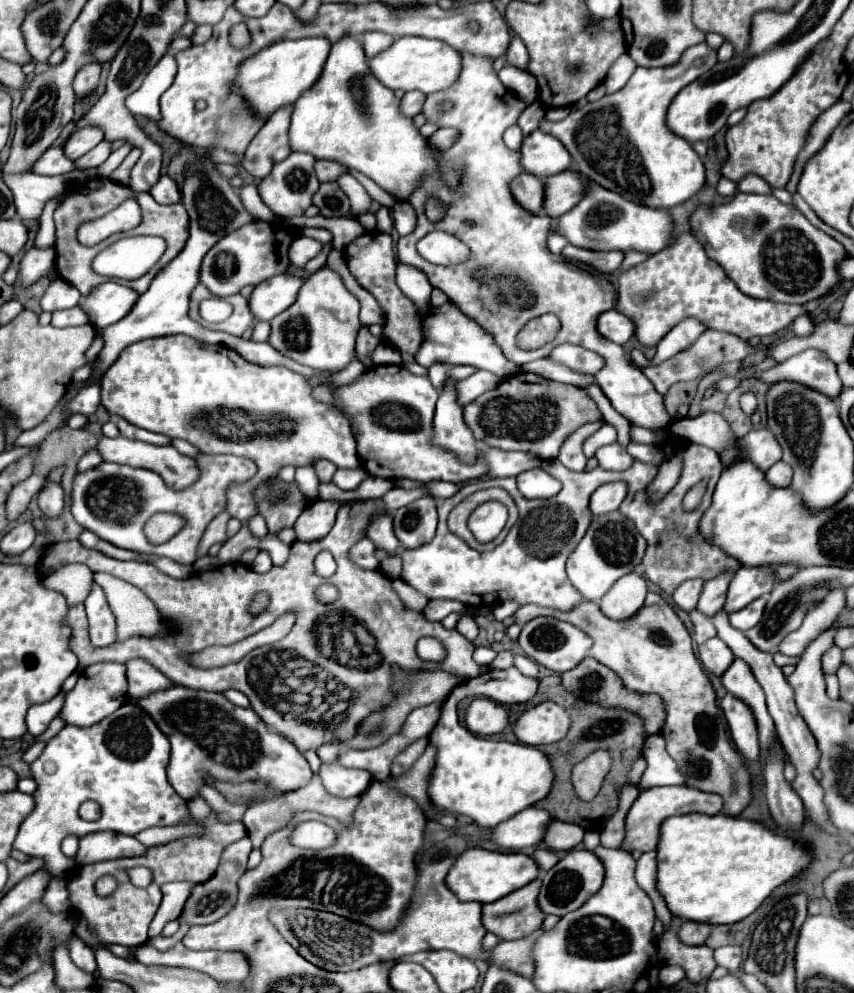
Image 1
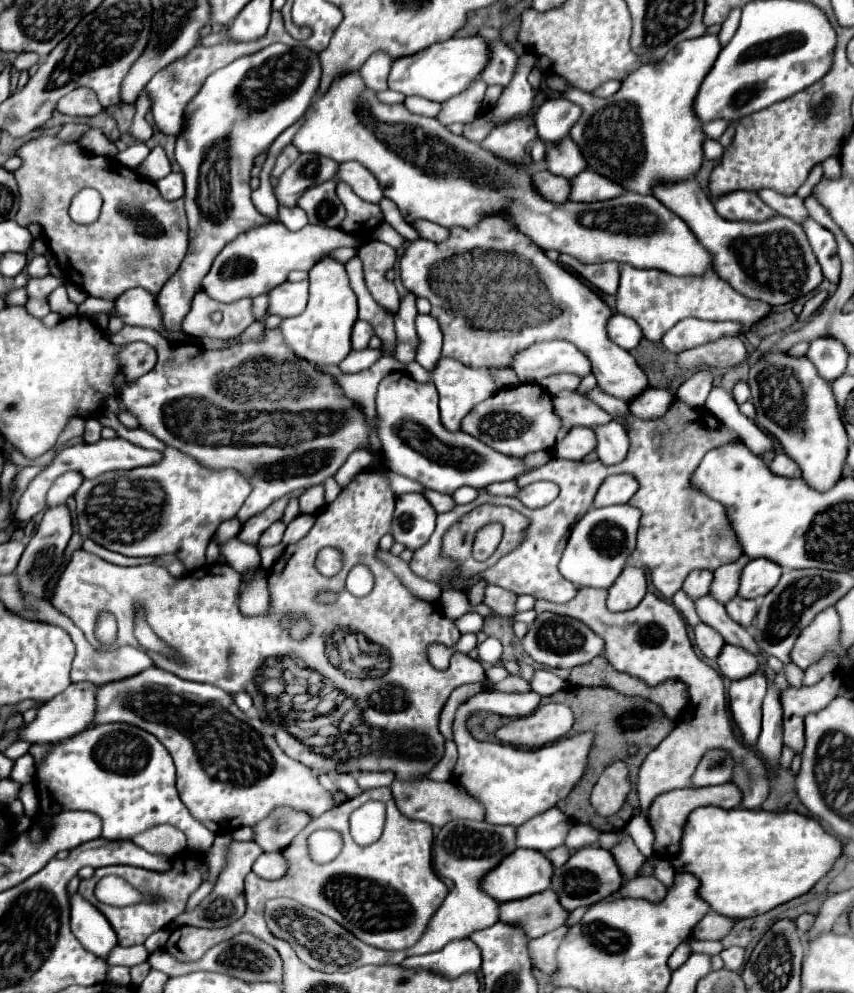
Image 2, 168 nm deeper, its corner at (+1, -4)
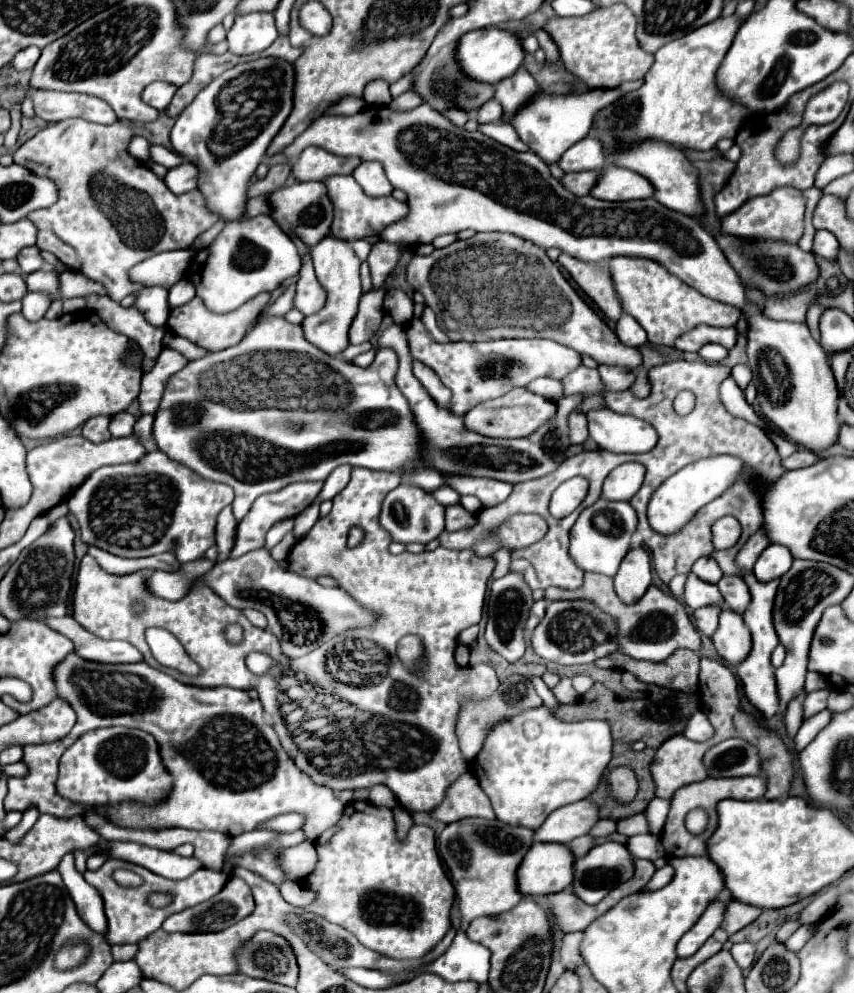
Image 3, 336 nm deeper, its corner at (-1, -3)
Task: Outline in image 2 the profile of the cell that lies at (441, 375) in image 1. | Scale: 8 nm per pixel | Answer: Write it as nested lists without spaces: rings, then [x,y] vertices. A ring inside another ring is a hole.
[[[419,314],[415,320],[415,328],[417,328],[417,336],[419,336],[419,348],[417,348],[417,356],[415,360],[431,370],[435,366],[435,360],[439,360],[441,356],[441,332],[439,332],[439,324],[433,316],[429,314]]]

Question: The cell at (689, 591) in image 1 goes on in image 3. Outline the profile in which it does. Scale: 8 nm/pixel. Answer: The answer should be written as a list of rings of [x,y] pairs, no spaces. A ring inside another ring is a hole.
[[[707,557],[697,559],[695,565],[693,565],[693,569],[691,569],[691,573],[697,575],[699,579],[705,579],[707,583],[717,583],[723,577],[719,565],[713,559],[707,559]]]

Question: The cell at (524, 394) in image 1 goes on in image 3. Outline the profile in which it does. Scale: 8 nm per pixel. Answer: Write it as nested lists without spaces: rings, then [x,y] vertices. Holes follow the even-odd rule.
[[[513,389],[499,399],[485,401],[485,403],[473,407],[463,417],[463,421],[465,421],[465,427],[469,427],[471,431],[477,431],[479,435],[485,435],[485,437],[523,439],[525,435],[533,435],[533,431],[537,431],[537,427],[541,427],[541,423],[547,423],[549,419],[553,419],[555,413],[557,413],[557,405],[553,401],[549,401],[541,395],[529,393],[527,389]]]

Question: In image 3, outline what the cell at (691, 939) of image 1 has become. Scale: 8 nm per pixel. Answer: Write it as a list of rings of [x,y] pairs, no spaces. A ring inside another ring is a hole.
[[[729,901],[729,907],[725,909],[725,919],[721,921],[721,929],[725,929],[729,935],[737,933],[739,929],[743,929],[745,925],[749,925],[751,921],[755,921],[759,917],[761,909],[751,907],[751,905],[743,905],[739,901]]]

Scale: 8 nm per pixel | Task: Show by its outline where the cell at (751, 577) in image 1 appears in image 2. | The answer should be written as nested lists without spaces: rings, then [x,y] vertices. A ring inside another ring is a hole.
[[[755,558],[751,560],[741,576],[739,596],[743,598],[759,598],[765,596],[775,588],[781,578],[781,566],[769,558]]]

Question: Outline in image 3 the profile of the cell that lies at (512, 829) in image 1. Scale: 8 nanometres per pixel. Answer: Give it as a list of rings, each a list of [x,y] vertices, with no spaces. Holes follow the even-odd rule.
[[[577,801],[571,805],[565,805],[557,811],[553,811],[545,823],[535,829],[533,833],[533,841],[543,841],[543,843],[563,843],[567,845],[569,841],[573,841],[575,837],[587,835],[589,829],[599,821],[597,817],[597,805],[595,803],[587,803]]]

